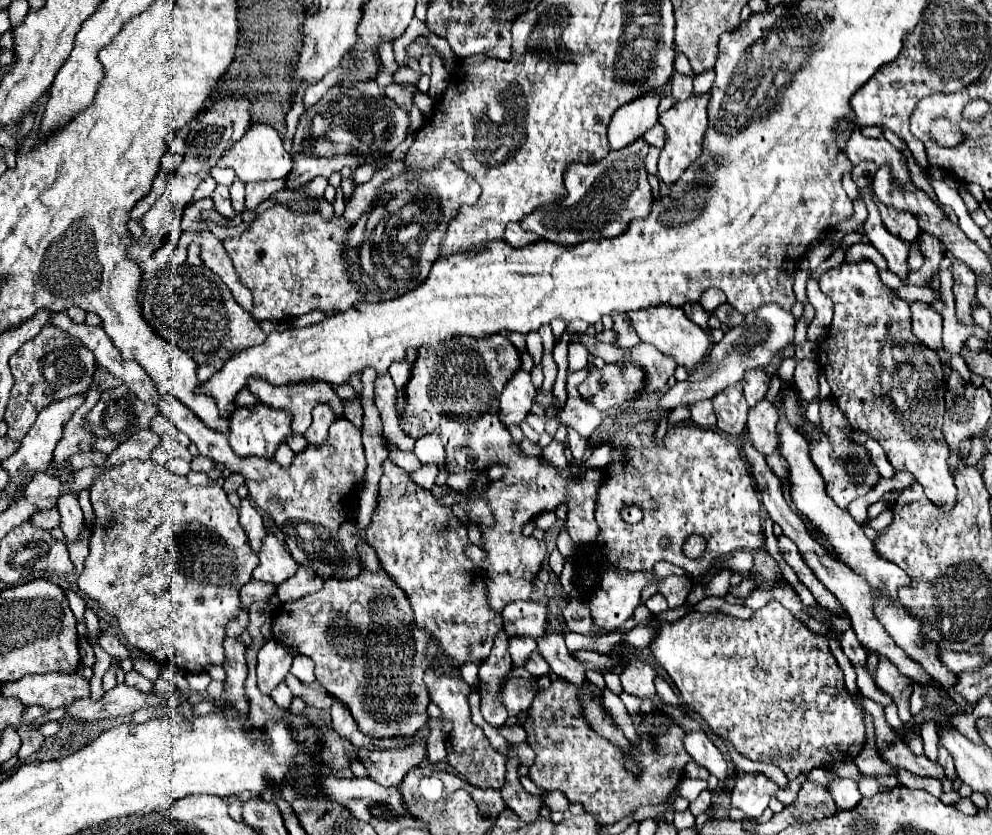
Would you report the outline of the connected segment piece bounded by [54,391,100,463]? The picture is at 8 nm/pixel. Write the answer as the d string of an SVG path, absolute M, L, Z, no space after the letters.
M90 391L84 405L66 423L64 437L54 449L54 461L56 463L64 463L70 455L90 449L94 433L88 433L88 429L84 429L84 425L80 425L80 417L84 417L84 413L88 413L88 409L92 409L92 405L96 405L98 399L100 399L100 391Z

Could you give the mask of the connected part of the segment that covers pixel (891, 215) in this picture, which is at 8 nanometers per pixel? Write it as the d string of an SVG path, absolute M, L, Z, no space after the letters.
M878 203L878 209L880 209L880 215L882 215L882 221L884 221L886 229L892 235L912 243L922 233L922 229L920 229L920 225L918 225L918 221L916 221L916 217L912 213L908 213L908 211L892 211L892 209L886 209L880 203Z

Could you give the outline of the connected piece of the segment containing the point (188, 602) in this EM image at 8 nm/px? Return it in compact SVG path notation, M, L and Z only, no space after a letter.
M130 459L130 461L116 465L116 469L112 469L112 473L104 473L104 477L100 477L100 481L96 481L96 485L92 485L90 501L92 501L92 507L96 513L96 523L94 523L94 529L90 535L90 555L86 557L84 571L78 577L80 591L84 591L88 597L96 599L100 603L100 607L104 607L110 615L114 615L118 619L120 631L128 637L130 645L148 653L159 664L172 663L180 671L186 671L186 673L200 673L200 671L208 671L212 665L222 665L224 663L224 625L228 623L228 617L232 617L232 613L236 613L236 609L240 607L236 589L240 589L242 583L248 583L252 579L252 571L258 565L258 555L250 549L250 545L246 541L246 533L244 533L242 525L238 523L238 509L234 509L230 505L222 487L218 483L212 483L206 487L190 485L186 481L186 477L174 475L168 467L162 467L150 459L146 459L146 461Z

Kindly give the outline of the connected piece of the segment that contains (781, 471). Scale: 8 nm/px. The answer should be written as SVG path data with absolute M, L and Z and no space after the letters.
M774 453L766 456L766 462L771 470L780 478L785 479L788 477L788 464L785 459L779 454Z

